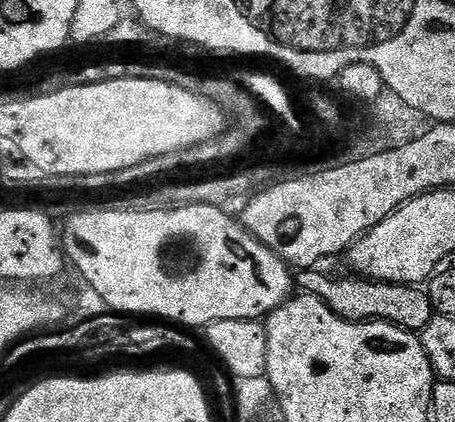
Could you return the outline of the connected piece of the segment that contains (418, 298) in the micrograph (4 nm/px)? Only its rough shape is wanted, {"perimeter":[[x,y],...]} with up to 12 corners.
{"perimeter":[[298,274],[304,294],[346,321],[418,334],[433,316],[426,288],[355,275]]}

